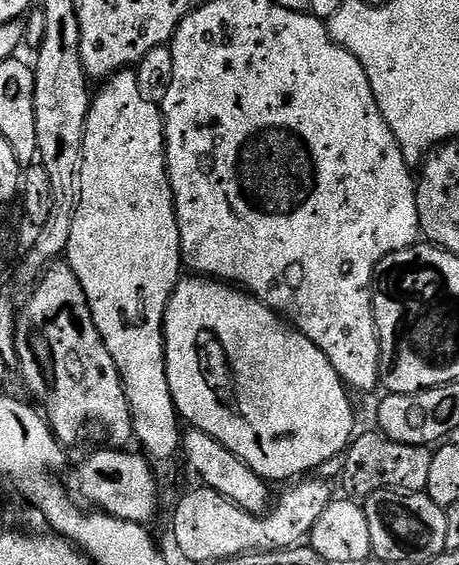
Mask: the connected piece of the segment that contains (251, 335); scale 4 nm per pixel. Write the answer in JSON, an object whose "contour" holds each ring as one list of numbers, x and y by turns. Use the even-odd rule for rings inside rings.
{"contour":[[205,276,183,277,177,288,170,293,164,329,166,332,168,384,172,388,172,400,176,404,183,423,189,424,193,429,204,431,208,436,212,436,212,440,224,444,224,448,228,448,228,452,240,456,240,460,244,460,248,464,248,468,252,468,252,472,265,478,267,483,275,484,274,482,282,482,285,478,298,480,309,475,306,474,309,470,317,471,319,463,339,457,355,437,354,406,350,403,352,394,342,377,336,372,336,368,332,368,328,356,324,356,324,352,320,352,320,348,316,348,316,344,312,344,312,340,308,340,308,336,295,330,289,322,283,320,270,307,259,302,249,293,221,280]]}

